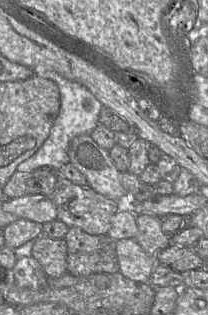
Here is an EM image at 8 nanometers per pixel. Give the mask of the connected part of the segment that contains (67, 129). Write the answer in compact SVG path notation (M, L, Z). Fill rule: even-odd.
M34 68L32 70L34 71L34 75L50 79L56 83L60 92L60 109L48 138L31 157L17 166L16 171L32 172L41 167L49 167L58 170L69 162L68 149L72 139L80 135L90 135L99 124L98 117L103 105L80 83L68 80L46 68Z

